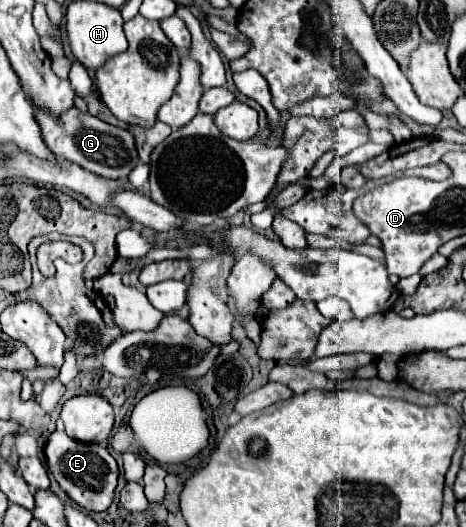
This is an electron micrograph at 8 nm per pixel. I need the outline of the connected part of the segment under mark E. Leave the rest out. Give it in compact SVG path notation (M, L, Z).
M54 431L48 437L44 453L50 473L76 505L84 507L86 511L106 511L110 507L118 483L118 465L106 447L82 443L70 439L64 431Z

